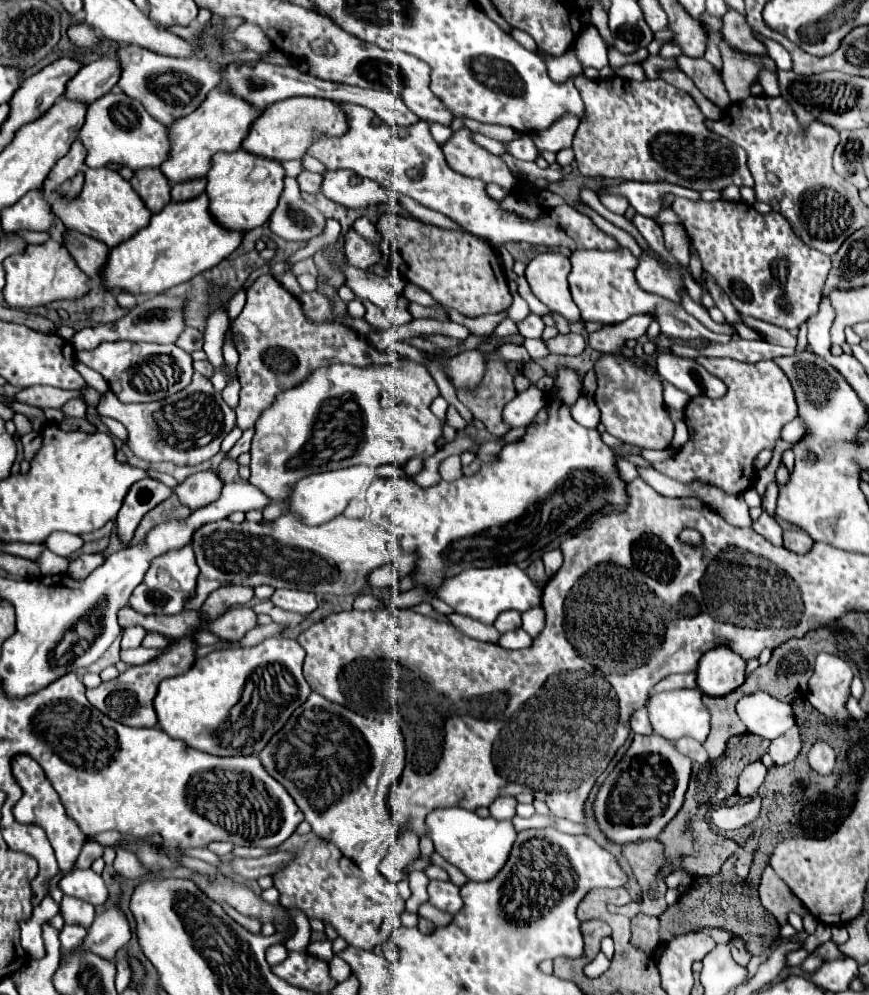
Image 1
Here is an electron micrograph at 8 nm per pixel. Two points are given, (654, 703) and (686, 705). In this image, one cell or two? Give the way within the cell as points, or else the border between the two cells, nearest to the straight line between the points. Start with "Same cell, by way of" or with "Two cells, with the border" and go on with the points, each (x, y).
Same cell, by way of (670, 704)

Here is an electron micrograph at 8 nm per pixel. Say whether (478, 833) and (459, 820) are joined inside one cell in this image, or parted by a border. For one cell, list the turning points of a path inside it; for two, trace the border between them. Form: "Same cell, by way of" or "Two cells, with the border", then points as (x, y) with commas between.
Same cell, by way of (469, 826)

